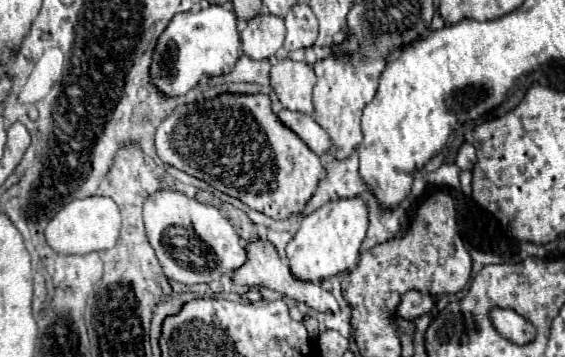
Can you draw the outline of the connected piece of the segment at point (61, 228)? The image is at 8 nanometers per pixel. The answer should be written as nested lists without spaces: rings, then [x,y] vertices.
[[[88,196],[66,204],[46,228],[46,242],[58,254],[88,254],[94,250],[112,248],[120,236],[120,210],[112,198]]]

